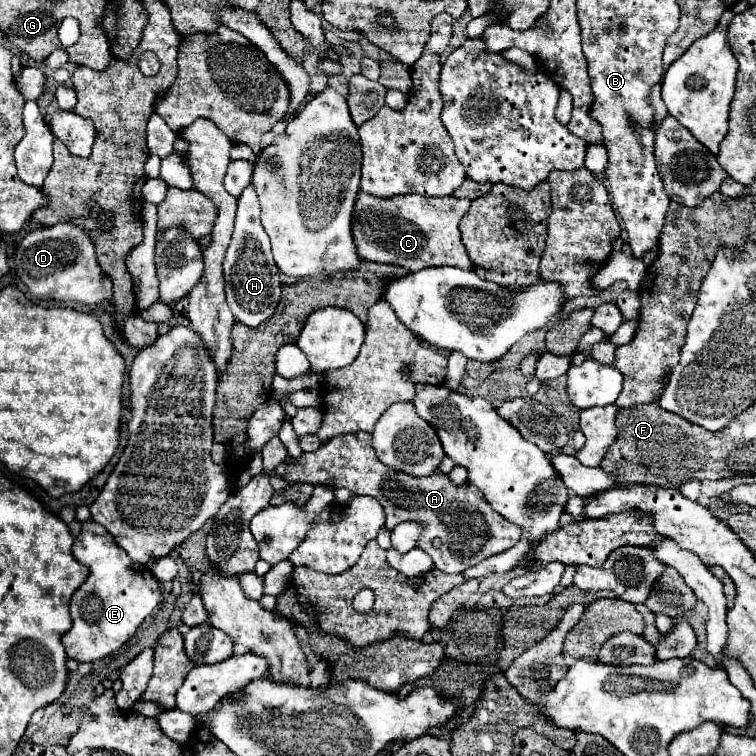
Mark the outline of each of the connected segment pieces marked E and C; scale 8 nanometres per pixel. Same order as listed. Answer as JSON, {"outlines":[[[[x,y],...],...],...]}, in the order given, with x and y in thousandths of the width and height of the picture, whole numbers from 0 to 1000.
{"outlines":[[[[128,690],[110,693],[97,720],[97,735],[102,743],[112,746],[120,759],[94,791],[97,831],[83,841],[83,854],[97,873],[126,876],[160,857],[179,839],[181,828],[205,807],[213,791],[210,770],[194,749],[181,749]]],[[[475,254],[464,291],[472,336],[480,344],[536,352],[546,360],[567,352],[604,352],[612,357],[626,357],[607,310],[607,291],[620,278],[620,270],[620,265],[602,259],[567,262],[557,257],[536,257],[499,262]]]]}

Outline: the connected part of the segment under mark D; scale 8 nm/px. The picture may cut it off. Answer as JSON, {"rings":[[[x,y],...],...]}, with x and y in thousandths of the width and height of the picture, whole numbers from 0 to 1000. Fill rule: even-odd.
{"rings":[[[81,294],[65,302],[41,304],[20,333],[22,365],[33,373],[44,394],[78,397],[78,399],[110,399],[131,402],[149,397],[149,381],[144,365],[128,349],[126,323],[115,307],[94,294]]]}

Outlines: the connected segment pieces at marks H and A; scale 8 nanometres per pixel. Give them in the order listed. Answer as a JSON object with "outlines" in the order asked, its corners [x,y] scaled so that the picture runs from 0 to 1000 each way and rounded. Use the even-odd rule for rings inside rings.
{"outlines":[[[[332,243],[316,259],[311,304],[295,344],[295,362],[298,362],[298,394],[313,426],[329,434],[340,434],[366,410],[366,402],[372,394],[369,357],[358,339],[356,312],[351,310],[343,291],[343,265]]],[[[488,571],[443,577],[422,595],[401,598],[396,606],[380,603],[377,611],[382,614],[382,622],[369,632],[380,640],[406,638],[414,643],[425,640],[435,646],[462,646],[467,653],[485,653],[499,659],[512,680],[512,701],[520,701],[530,690],[557,693],[560,704],[552,714],[552,725],[565,730],[573,738],[575,751],[589,759],[610,759],[636,741],[673,728],[692,706],[687,696],[657,680],[636,648],[631,648],[631,643],[623,638],[604,643],[586,624],[549,632],[504,614],[491,590]]]]}

